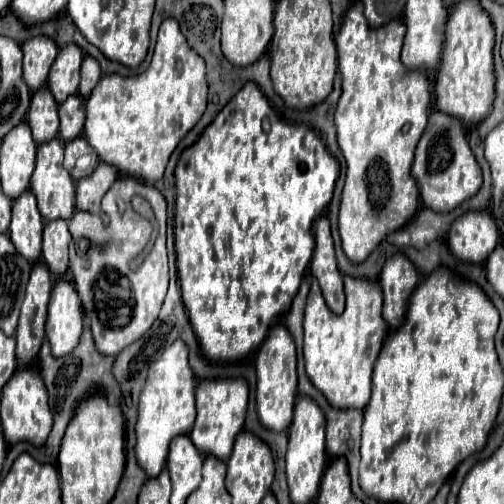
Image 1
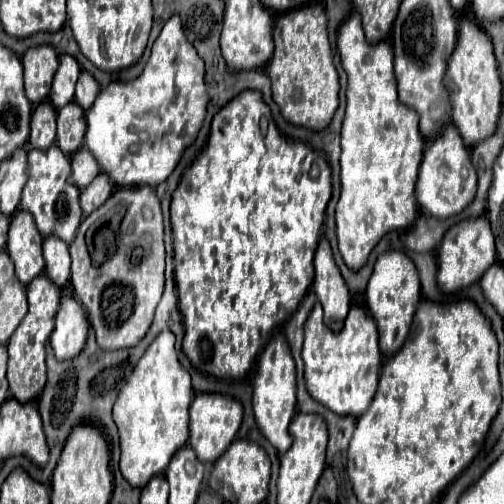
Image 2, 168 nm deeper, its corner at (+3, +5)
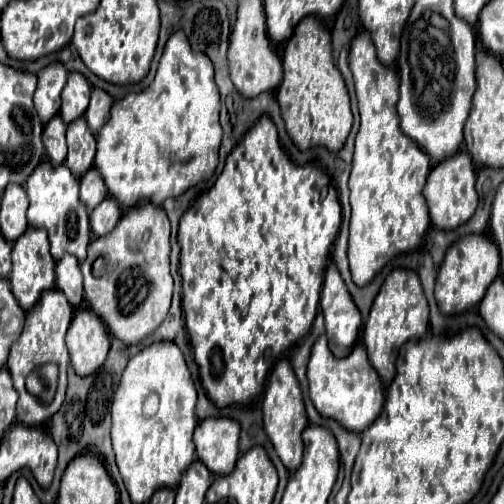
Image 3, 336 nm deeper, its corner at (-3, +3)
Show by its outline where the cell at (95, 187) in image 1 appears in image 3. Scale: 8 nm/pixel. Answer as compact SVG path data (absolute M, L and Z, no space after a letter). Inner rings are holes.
M110 196L102 204L98 204L90 212L90 228L96 234L96 238L112 232L112 228L116 228L116 224L118 224L120 216L122 216L122 208Z

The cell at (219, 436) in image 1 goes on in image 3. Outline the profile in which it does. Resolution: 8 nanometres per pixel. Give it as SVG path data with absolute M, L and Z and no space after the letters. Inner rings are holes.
M206 418L198 422L194 432L196 454L212 474L226 476L236 466L240 426L230 418Z

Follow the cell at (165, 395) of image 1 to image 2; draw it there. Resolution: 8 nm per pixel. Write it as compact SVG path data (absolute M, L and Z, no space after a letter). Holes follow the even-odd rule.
M162 330L150 344L146 354L140 358L126 386L120 390L114 404L114 422L120 432L120 470L130 486L142 488L146 482L162 474L178 446L186 444L190 436L190 404L194 390L190 374L182 368L176 354L176 336L170 330Z

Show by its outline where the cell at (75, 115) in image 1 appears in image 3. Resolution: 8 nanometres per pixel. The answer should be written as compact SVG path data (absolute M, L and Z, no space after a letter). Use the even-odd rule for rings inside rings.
M78 118L68 126L68 158L66 158L66 166L76 178L80 178L84 170L92 166L94 152L96 152L96 136L88 130L86 120Z

